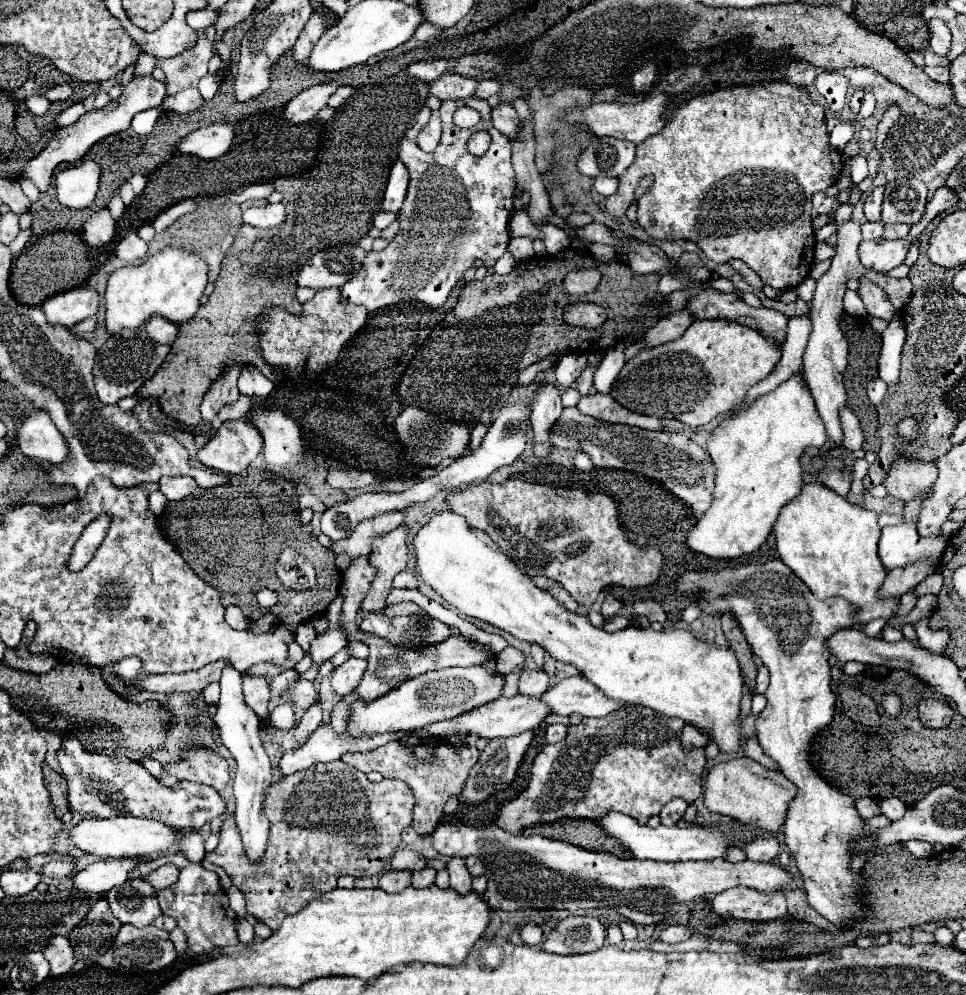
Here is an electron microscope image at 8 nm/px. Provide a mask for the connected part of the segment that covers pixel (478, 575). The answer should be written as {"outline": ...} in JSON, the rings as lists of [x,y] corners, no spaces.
{"outline":[[[452,510],[434,512],[434,516],[428,518],[428,522],[416,532],[412,546],[418,578],[424,584],[428,584],[436,594],[440,594],[460,614],[494,624],[504,632],[510,632],[518,640],[540,644],[556,660],[574,664],[580,670],[580,674],[584,674],[586,680],[590,680],[592,684],[598,686],[600,692],[604,692],[606,698],[624,704],[646,706],[664,716],[680,718],[686,724],[692,724],[694,728],[708,734],[710,740],[716,742],[720,752],[740,750],[742,746],[740,700],[744,690],[744,678],[740,678],[740,664],[736,662],[736,654],[732,654],[732,650],[720,648],[714,642],[702,642],[690,630],[682,628],[656,632],[652,628],[628,626],[614,634],[602,628],[594,628],[586,614],[564,610],[550,594],[536,588],[530,576],[526,576],[514,562],[500,554],[500,548],[488,538],[488,534],[468,526],[464,516]]]}

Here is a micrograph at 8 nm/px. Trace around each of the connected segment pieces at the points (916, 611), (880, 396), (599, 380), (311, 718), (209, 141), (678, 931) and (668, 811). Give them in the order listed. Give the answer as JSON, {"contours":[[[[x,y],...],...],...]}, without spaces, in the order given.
{"contours":[[[[934,594],[920,596],[916,606],[912,608],[912,612],[908,612],[904,616],[898,616],[898,618],[890,618],[884,628],[902,628],[904,624],[912,624],[914,626],[918,620],[930,618],[930,614],[936,610],[936,606],[938,606],[938,598]]],[[[876,378],[876,380],[872,380],[872,382],[868,384],[868,398],[870,398],[870,402],[872,402],[874,406],[880,406],[880,404],[884,402],[886,392],[888,392],[888,384],[882,382],[880,378]]],[[[616,344],[610,350],[606,350],[604,360],[598,364],[598,368],[594,372],[594,386],[596,386],[598,392],[610,394],[620,370],[622,370],[622,366],[626,362],[624,350],[626,350],[624,344]]],[[[316,702],[316,706],[310,706],[306,710],[306,714],[302,716],[300,724],[296,726],[296,740],[304,742],[308,738],[308,734],[322,722],[322,702]]],[[[212,124],[202,127],[178,142],[178,152],[194,154],[204,160],[220,158],[234,144],[236,130],[232,124]]],[[[668,926],[666,930],[660,932],[660,940],[674,944],[674,942],[684,942],[690,934],[686,932],[686,926]]],[[[682,798],[670,800],[670,802],[662,808],[662,812],[660,812],[662,824],[664,824],[664,826],[676,826],[678,820],[684,816],[686,808],[688,808],[688,802],[684,802]]]]}

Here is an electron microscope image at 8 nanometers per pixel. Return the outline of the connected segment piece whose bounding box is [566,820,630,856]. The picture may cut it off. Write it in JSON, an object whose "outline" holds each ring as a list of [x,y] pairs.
{"outline":[[[566,820],[566,842],[594,852],[630,856],[616,840],[606,838],[604,832],[594,822],[588,820]]]}

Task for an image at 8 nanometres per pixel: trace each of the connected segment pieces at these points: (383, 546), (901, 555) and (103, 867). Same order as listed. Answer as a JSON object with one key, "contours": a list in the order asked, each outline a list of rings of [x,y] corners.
{"contours":[[[[396,528],[386,536],[374,540],[372,554],[368,556],[370,566],[376,570],[376,576],[366,592],[360,610],[380,612],[386,604],[386,596],[392,588],[392,580],[408,564],[408,546],[406,546],[406,528]]],[[[928,492],[906,502],[904,516],[908,522],[882,528],[882,536],[878,542],[878,554],[880,554],[880,560],[884,562],[886,570],[904,568],[908,564],[916,564],[926,558],[938,560],[940,554],[944,552],[944,548],[948,544],[948,540],[944,536],[924,538],[916,532],[920,506],[926,498],[928,498]]],[[[122,858],[122,860],[96,860],[80,870],[72,882],[72,892],[94,894],[94,892],[108,892],[112,886],[118,886],[128,880],[128,874],[138,864],[136,858]]]]}

